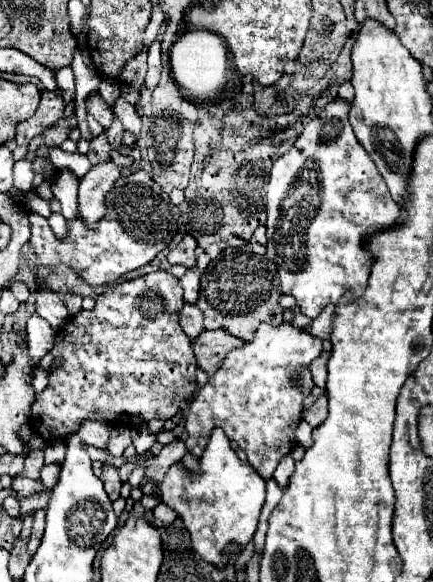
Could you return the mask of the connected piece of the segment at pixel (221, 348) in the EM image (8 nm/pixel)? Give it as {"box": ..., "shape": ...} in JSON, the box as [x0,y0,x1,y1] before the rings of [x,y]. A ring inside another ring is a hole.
{"box":[193,330,245,376],"shape":[[[203,330],[197,338],[193,338],[193,352],[197,358],[197,366],[205,370],[209,376],[219,368],[223,356],[231,350],[237,348],[239,344],[245,344],[241,338],[231,336],[225,330]]]}

